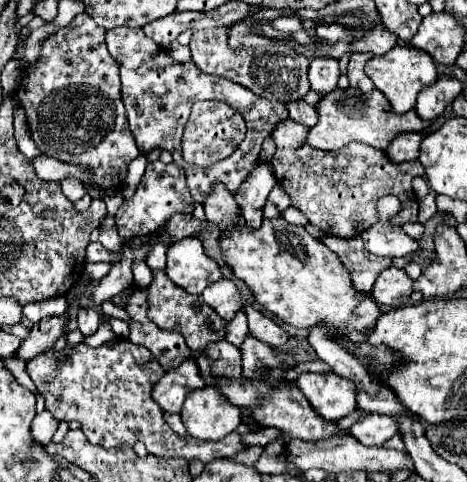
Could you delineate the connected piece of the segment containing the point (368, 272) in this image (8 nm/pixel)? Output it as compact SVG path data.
M325 236L323 242L333 252L339 254L341 262L345 264L345 268L351 274L353 286L359 292L369 294L369 290L373 288L373 282L379 276L379 272L391 266L391 258L379 258L375 254L373 256L367 254L367 250L363 250L361 238L335 238L335 236Z

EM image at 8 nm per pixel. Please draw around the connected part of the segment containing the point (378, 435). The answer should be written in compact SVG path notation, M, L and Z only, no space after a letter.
M367 414L359 422L349 428L351 436L355 436L365 446L383 446L389 438L399 432L399 424L395 418L387 418L381 414Z

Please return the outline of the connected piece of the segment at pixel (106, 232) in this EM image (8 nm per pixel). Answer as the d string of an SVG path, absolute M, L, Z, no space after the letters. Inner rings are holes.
M107 216L103 222L101 222L101 236L99 236L99 242L109 250L109 252L119 252L121 246L123 246L123 240L119 240L119 232L115 230L115 220L113 216Z

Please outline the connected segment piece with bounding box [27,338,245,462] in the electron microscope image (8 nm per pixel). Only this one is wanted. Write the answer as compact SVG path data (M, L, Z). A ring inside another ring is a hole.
M117 338L97 348L79 342L75 346L65 346L63 352L47 350L27 362L27 374L45 398L45 408L57 420L77 420L91 444L119 448L133 446L141 440L147 446L147 452L155 456L179 456L185 460L197 458L201 462L221 456L233 458L245 450L239 432L231 432L219 442L203 442L191 436L179 438L167 426L163 410L151 398L151 390L165 370L159 366L159 362L155 362L155 358L151 358L151 352L145 346L135 346L127 338Z

